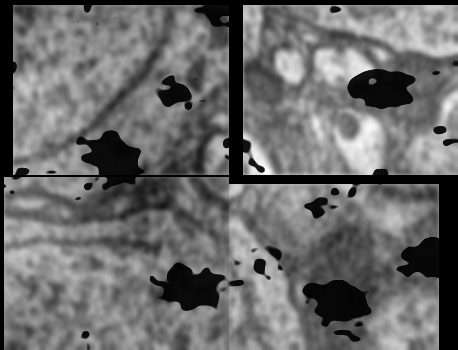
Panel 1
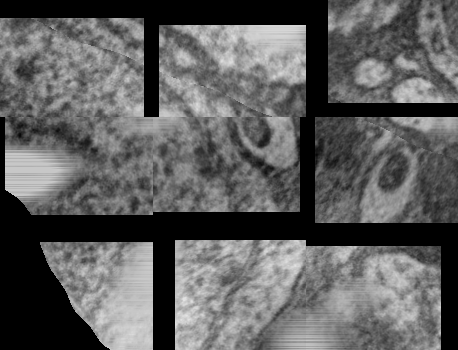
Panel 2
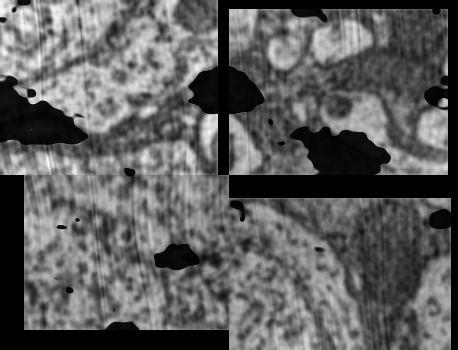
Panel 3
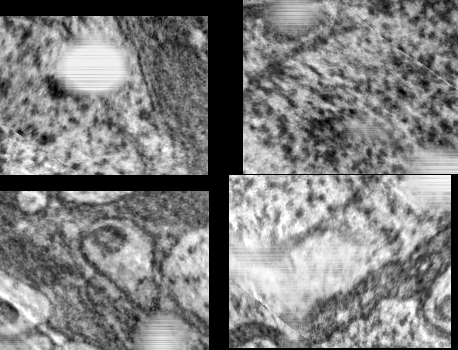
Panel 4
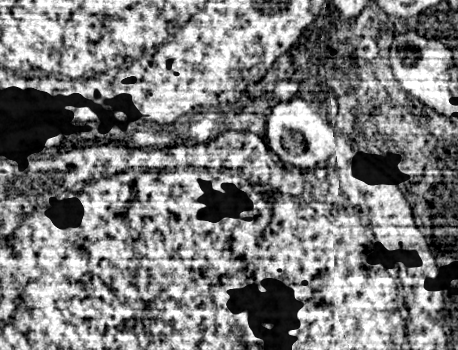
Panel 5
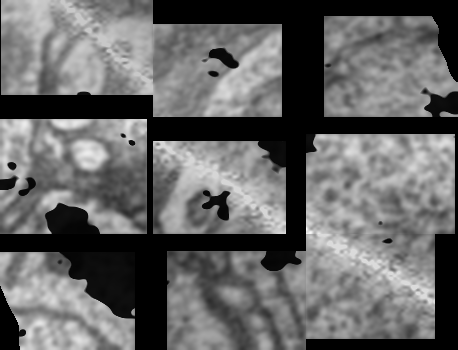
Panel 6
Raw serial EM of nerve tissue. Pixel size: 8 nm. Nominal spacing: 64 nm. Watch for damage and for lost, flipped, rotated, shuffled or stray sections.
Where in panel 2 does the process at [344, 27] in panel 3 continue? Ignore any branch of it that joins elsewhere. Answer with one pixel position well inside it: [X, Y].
[418, 98]

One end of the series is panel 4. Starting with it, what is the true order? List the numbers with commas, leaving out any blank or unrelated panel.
4, 2, 6, 5, 1, 3

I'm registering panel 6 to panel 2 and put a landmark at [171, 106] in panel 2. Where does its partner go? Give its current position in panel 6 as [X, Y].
[295, 290]

